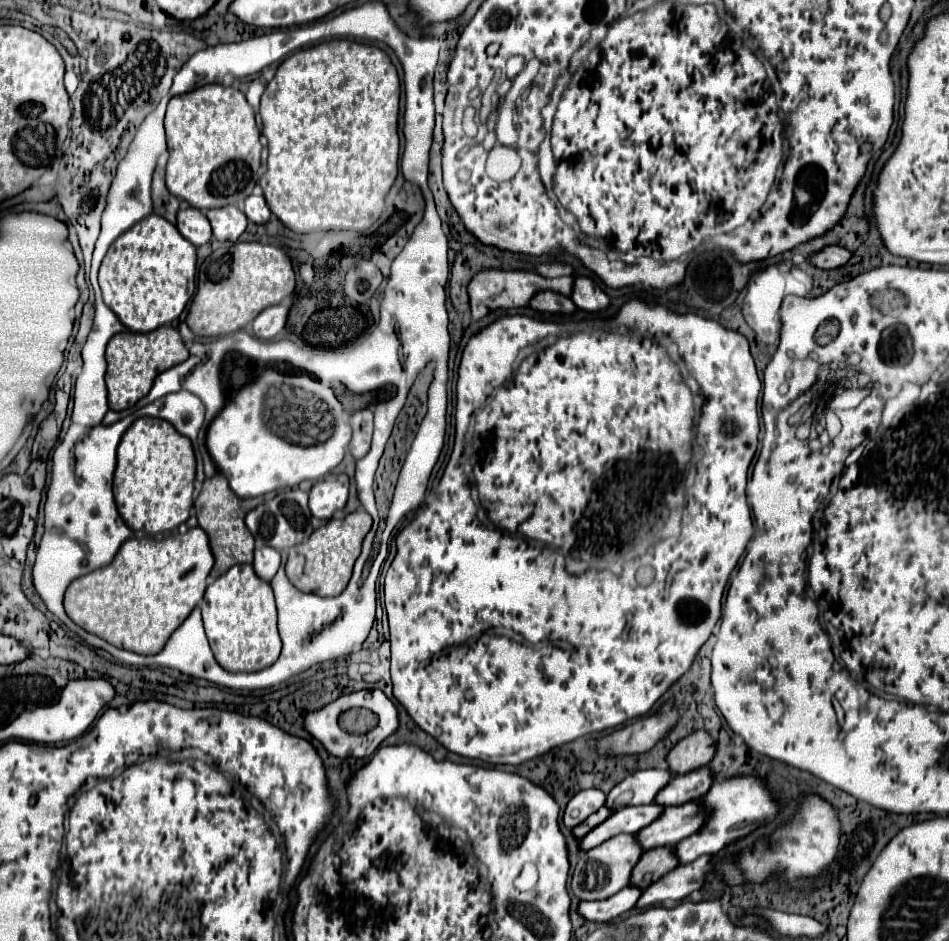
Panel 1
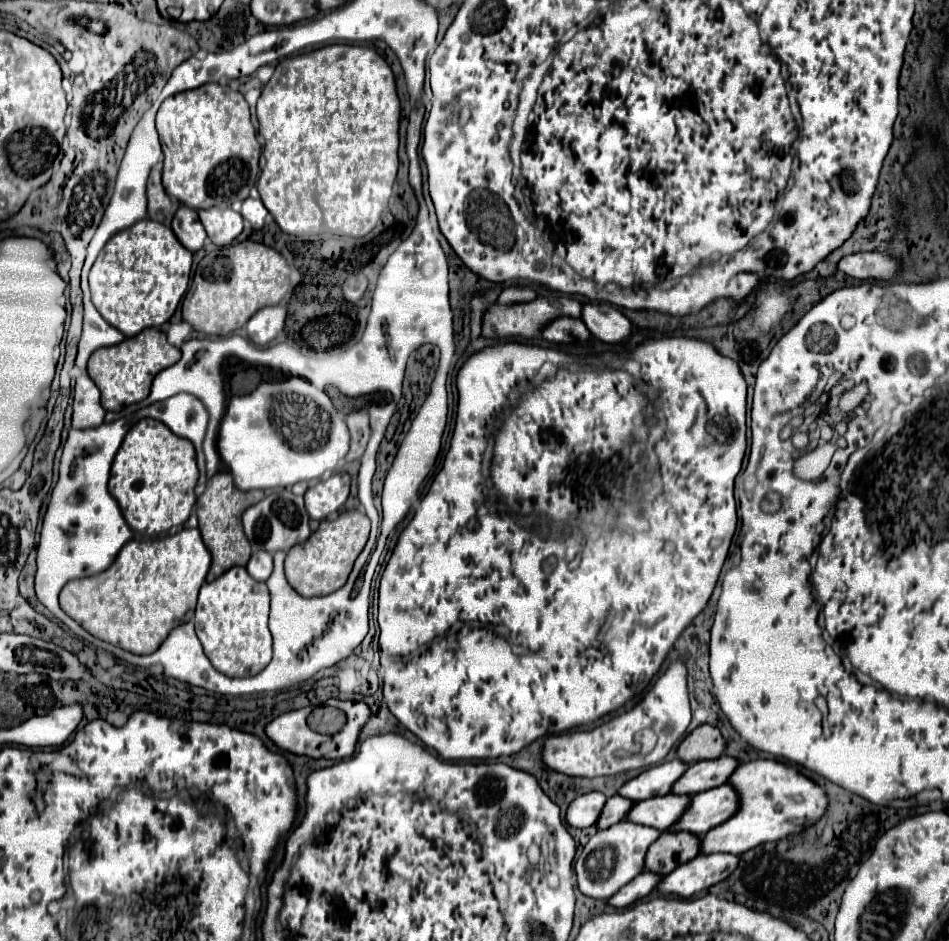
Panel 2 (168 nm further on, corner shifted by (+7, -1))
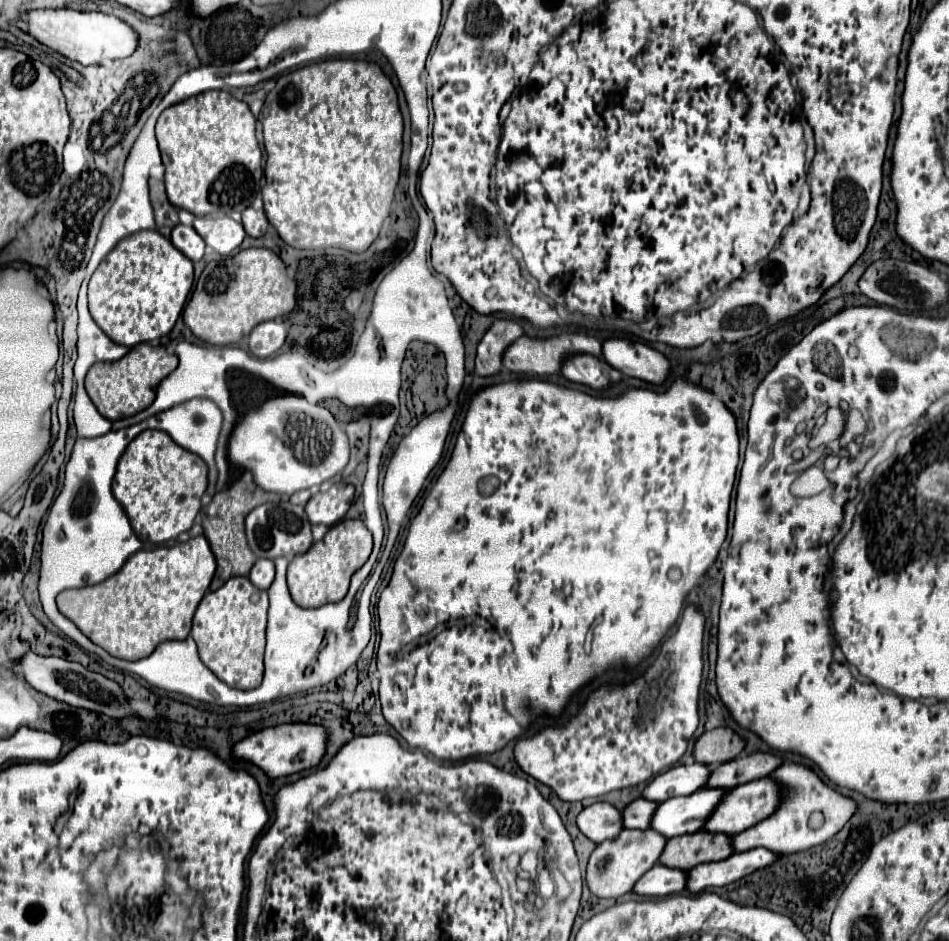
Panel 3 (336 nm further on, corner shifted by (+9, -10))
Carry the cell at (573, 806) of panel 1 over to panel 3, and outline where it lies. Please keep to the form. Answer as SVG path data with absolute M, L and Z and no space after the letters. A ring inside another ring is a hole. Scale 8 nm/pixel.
M592 803L578 813L576 825L590 841L602 843L604 839L614 839L620 833L622 817L610 803Z

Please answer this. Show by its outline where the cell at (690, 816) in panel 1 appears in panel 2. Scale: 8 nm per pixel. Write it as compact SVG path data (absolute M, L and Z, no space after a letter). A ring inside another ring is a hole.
M722 784L712 790L692 796L692 806L684 812L680 822L670 830L692 830L692 834L704 836L708 830L724 824L740 808L738 792L732 784Z

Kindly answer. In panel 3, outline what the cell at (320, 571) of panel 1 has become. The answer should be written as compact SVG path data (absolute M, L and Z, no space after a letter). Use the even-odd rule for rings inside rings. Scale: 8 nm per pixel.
M342 519L332 525L322 541L314 543L306 555L296 555L288 565L288 589L296 605L320 607L336 603L348 593L352 573L366 563L372 553L372 535L360 519Z

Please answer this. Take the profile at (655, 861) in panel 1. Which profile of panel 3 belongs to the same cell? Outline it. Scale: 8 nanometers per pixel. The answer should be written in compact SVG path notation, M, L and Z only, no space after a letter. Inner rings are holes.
M706 831L680 835L668 839L660 863L672 869L690 871L692 867L708 861L722 861L732 855L730 837L728 835L714 835Z

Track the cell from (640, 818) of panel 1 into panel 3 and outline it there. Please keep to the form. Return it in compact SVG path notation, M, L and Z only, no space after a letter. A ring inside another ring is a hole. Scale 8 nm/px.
M698 789L688 797L666 799L656 807L650 827L662 833L666 839L700 831L706 817L722 799L722 793L724 791L720 789Z

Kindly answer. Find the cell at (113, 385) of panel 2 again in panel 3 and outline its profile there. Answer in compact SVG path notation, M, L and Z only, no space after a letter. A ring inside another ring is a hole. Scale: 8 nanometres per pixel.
M140 343L132 347L122 359L118 361L104 361L90 367L86 375L86 391L96 405L96 409L110 421L132 417L146 409L154 397L158 383L168 377L178 367L178 357L168 355L162 345L152 343Z

